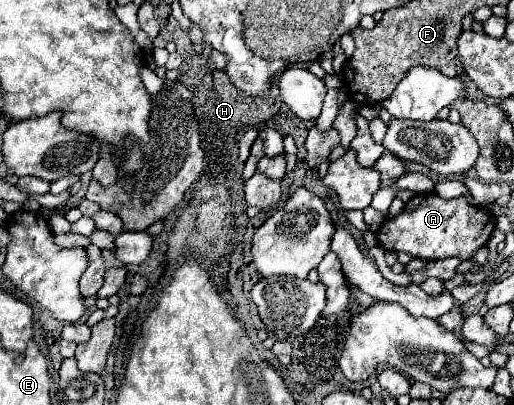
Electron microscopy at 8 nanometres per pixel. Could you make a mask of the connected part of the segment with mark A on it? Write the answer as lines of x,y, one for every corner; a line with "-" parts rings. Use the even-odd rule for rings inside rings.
427,192
413,196
399,216
385,220
377,232
377,240
385,250
403,250
421,260
443,260
451,256
471,260
475,252
489,242
493,230
495,216
487,208
473,206
465,198
445,200
433,192

